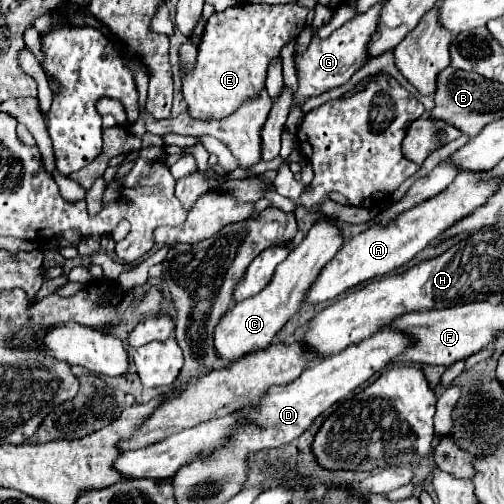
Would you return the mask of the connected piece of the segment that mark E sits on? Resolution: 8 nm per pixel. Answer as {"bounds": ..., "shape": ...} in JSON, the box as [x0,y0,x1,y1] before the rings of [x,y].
{"bounds":[182,3,308,119],"shape":[[[244,3],[214,13],[204,27],[194,67],[182,71],[182,95],[188,113],[196,119],[224,119],[246,99],[256,97],[264,89],[270,59],[280,55],[280,49],[300,35],[306,15],[308,9],[296,3]]]}

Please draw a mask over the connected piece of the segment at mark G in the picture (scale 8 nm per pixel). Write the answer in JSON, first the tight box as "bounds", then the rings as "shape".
{"bounds":[294,3,380,107],"shape":[[[380,3],[370,7],[366,11],[366,15],[356,15],[354,19],[350,19],[346,25],[342,25],[340,29],[336,29],[328,39],[320,41],[314,39],[311,41],[310,47],[294,57],[296,63],[296,75],[298,75],[298,91],[294,93],[294,105],[302,107],[310,97],[318,97],[326,91],[332,91],[340,85],[344,85],[360,67],[364,67],[368,61],[368,43],[370,43],[370,35],[374,33],[376,25],[378,25],[378,15],[380,15]]]}

